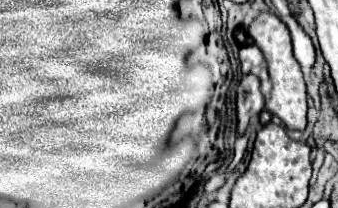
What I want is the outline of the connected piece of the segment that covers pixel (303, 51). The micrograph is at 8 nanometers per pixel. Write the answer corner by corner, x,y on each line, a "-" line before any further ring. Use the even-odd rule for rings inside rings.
287,17
287,27
289,27
291,37
293,37
295,59
301,65
301,69
307,73
315,63
315,47
313,47
311,39
305,35
305,31
297,25
297,21
293,17

